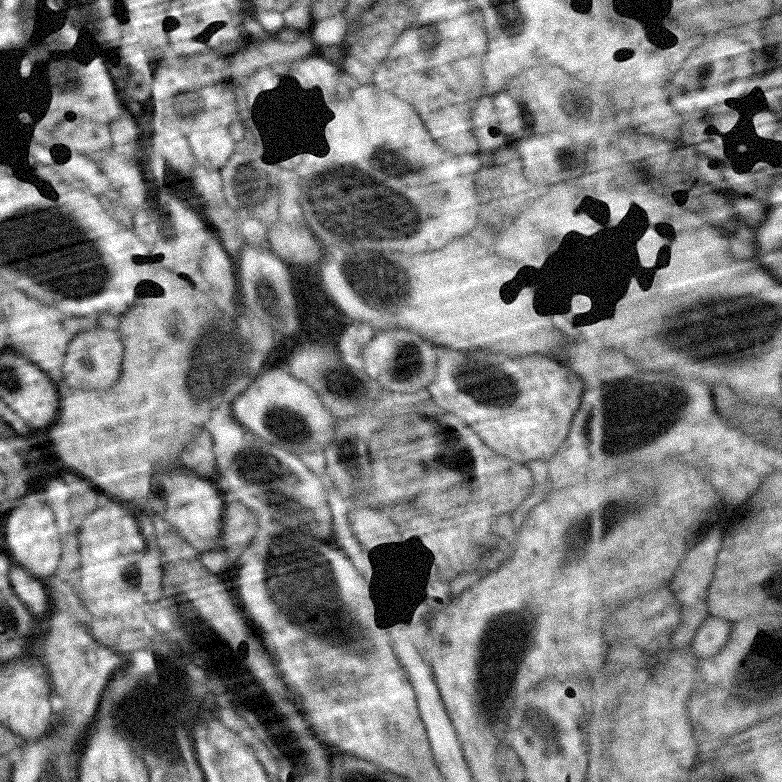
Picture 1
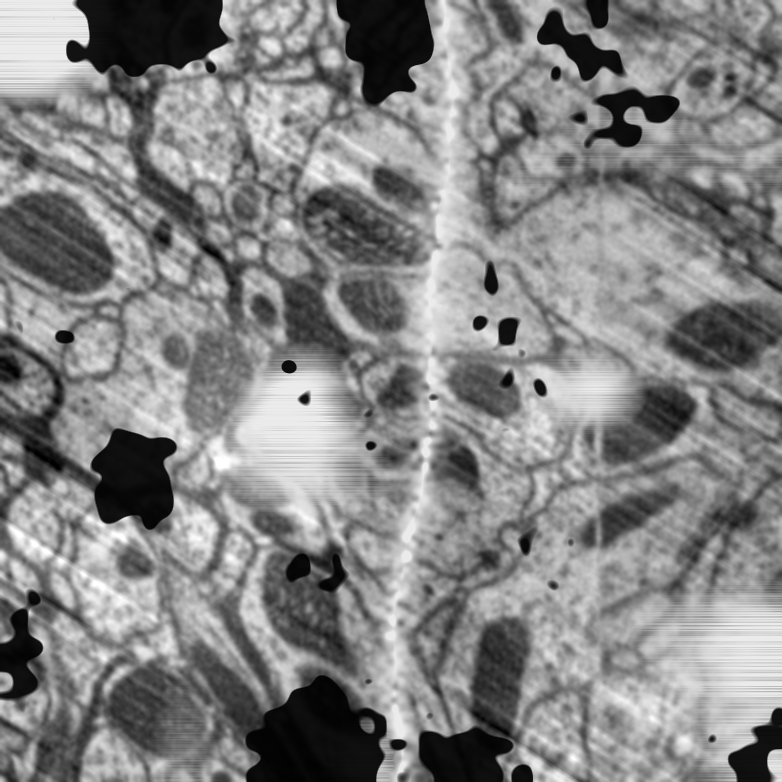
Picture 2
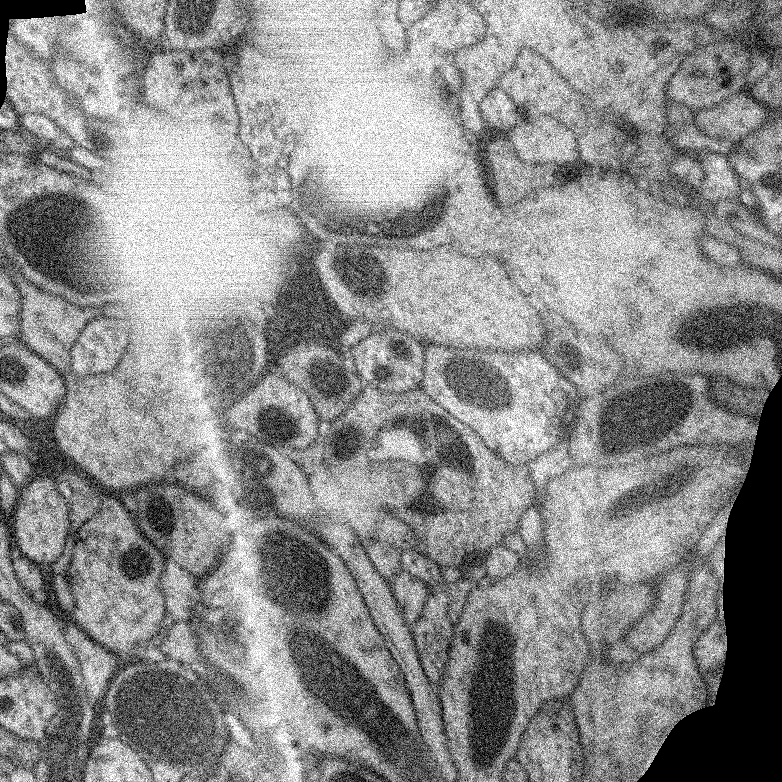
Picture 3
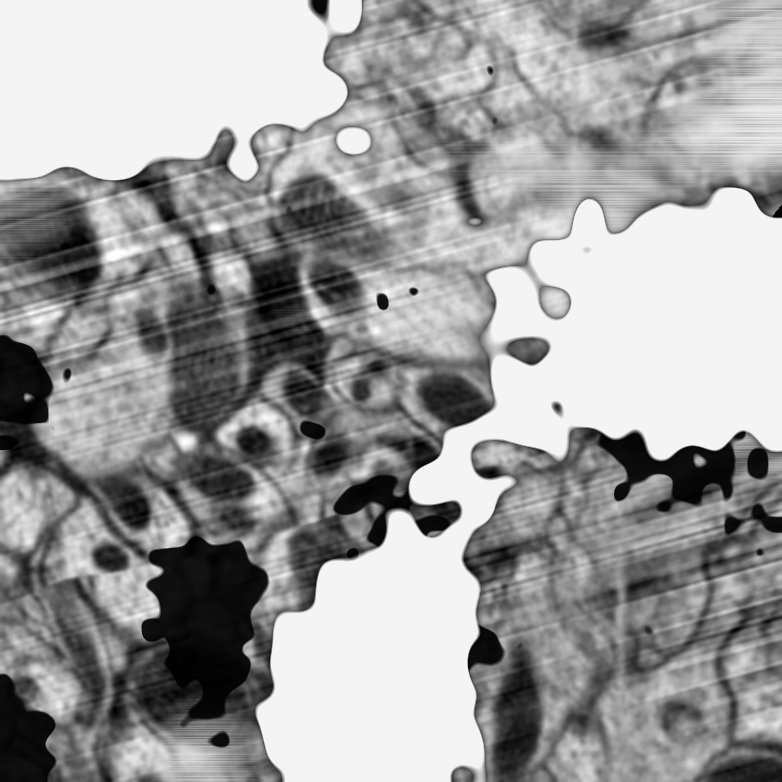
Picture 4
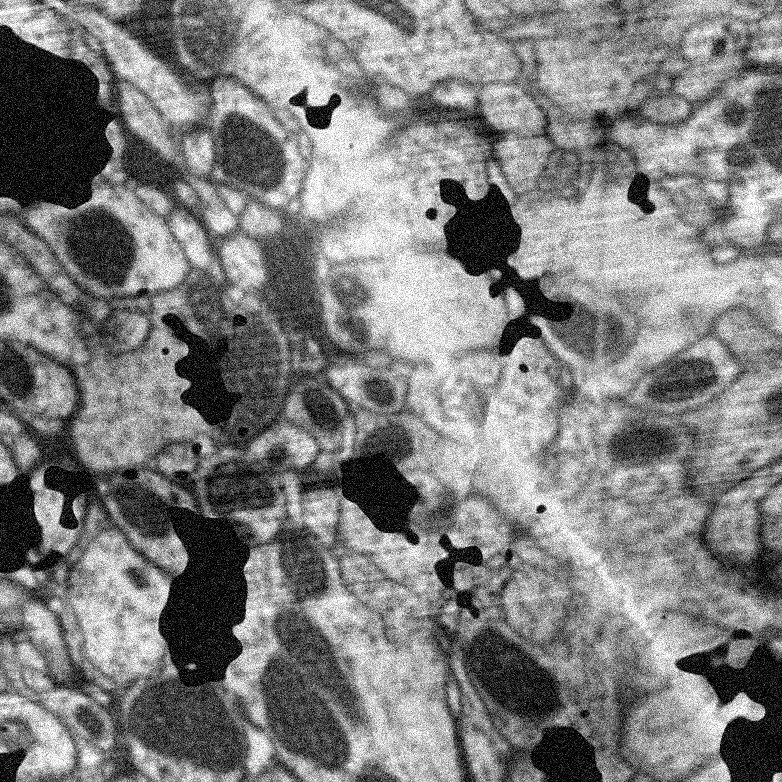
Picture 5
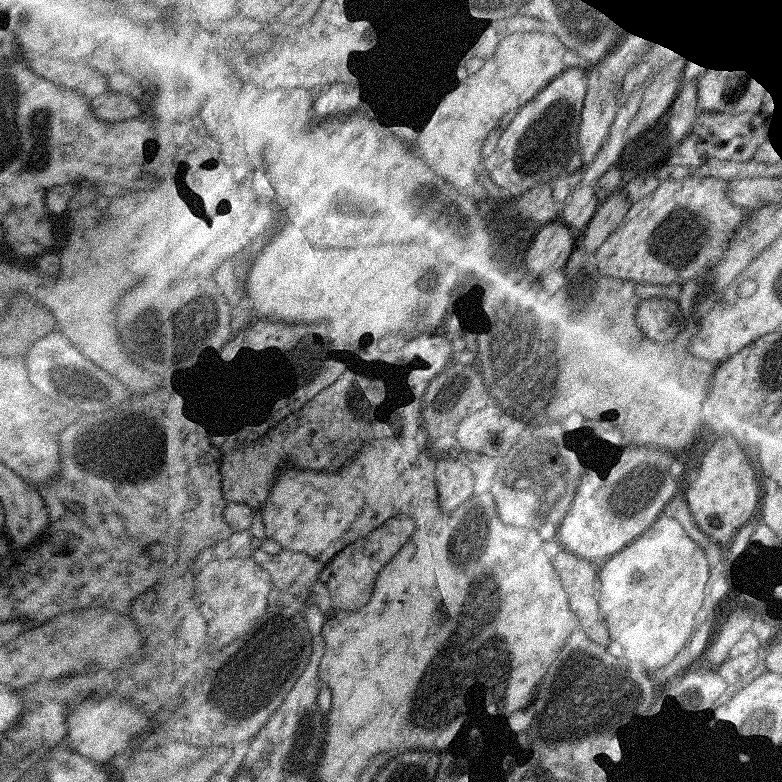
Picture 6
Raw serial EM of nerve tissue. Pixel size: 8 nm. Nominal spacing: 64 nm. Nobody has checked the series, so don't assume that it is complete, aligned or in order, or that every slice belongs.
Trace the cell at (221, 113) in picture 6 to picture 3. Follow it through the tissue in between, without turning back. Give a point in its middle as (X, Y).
(511, 179)

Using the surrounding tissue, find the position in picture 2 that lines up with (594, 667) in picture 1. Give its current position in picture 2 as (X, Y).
(596, 674)

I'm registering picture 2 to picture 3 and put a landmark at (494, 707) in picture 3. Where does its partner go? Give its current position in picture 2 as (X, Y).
(499, 711)

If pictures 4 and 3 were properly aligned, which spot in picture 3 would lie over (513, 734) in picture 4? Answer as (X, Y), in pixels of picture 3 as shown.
(487, 729)

